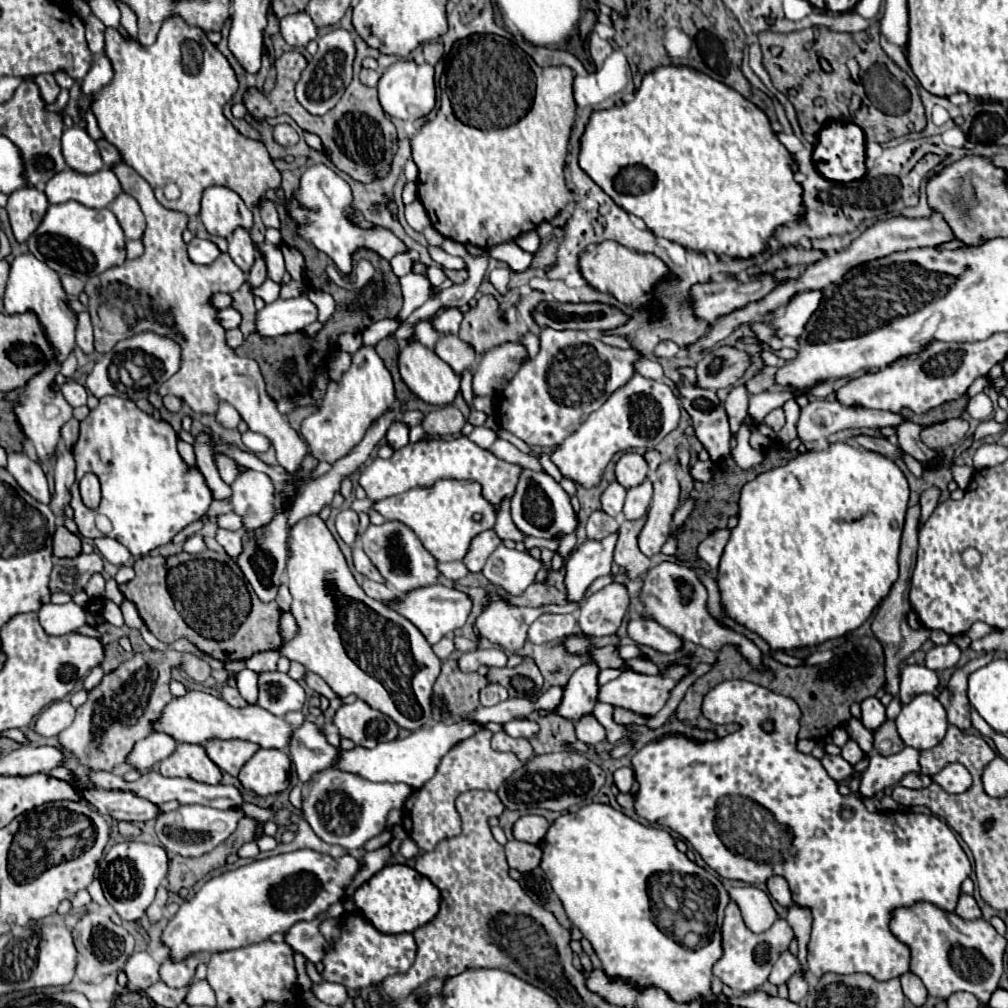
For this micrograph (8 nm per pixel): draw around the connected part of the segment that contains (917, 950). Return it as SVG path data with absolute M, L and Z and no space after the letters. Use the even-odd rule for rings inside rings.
M917 901L911 907L897 907L891 911L889 931L899 939L899 943L909 947L911 973L923 981L931 997L949 999L957 991L967 991L987 1005L993 991L999 987L1007 941L991 927L989 921L967 921L929 901Z

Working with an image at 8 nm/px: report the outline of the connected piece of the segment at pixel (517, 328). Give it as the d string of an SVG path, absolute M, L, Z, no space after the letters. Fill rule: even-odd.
M531 291L529 295L521 297L521 301L517 303L517 323L505 323L499 319L497 315L497 301L491 295L485 295L477 301L475 307L471 307L461 323L459 329L459 339L463 339L467 345L471 345L479 355L483 355L483 351L489 351L491 347L497 347L499 343L509 343L509 341L519 341L525 333L531 331L533 327L533 319L531 319L531 311L535 311L535 303L541 303L545 299L545 295L541 291Z

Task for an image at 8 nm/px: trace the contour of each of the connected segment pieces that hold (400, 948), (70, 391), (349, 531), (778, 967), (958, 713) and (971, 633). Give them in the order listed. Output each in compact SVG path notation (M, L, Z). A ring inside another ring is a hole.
M351 915L345 923L337 943L325 953L323 979L329 983L339 983L351 991L361 991L369 985L379 985L389 975L403 975L409 971L415 959L415 939L411 933L385 935L379 933L361 915Z
M75 381L65 383L61 387L61 391L63 391L63 395L65 395L65 399L69 401L71 407L81 407L81 405L87 403L87 389L83 385L75 383Z
M351 509L339 511L337 517L335 517L335 527L337 527L339 537L341 537L347 545L353 545L353 543L355 543L357 529L359 529L359 517L357 517L357 513L351 511Z
M785 951L779 961L775 963L771 975L769 975L769 981L775 983L775 985L781 985L785 983L787 979L791 979L791 975L795 975L799 971L799 961L797 957L791 953L791 951Z
M987 655L971 659L969 663L965 663L963 667L955 669L953 677L949 679L947 687L937 693L939 703L945 707L947 711L947 719L951 725L959 727L961 731L967 731L971 727L971 703L967 699L967 679L973 671L977 671L979 667L987 665L991 659Z
M983 622L974 623L971 626L971 629L966 633L971 640L977 640L982 638L983 636L989 634L992 628Z

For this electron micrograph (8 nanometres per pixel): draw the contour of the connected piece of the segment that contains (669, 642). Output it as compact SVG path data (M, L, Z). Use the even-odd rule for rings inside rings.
M637 617L629 619L627 623L627 635L637 643L637 645L647 645L659 653L675 653L681 649L681 639L655 623L653 619L647 617Z

